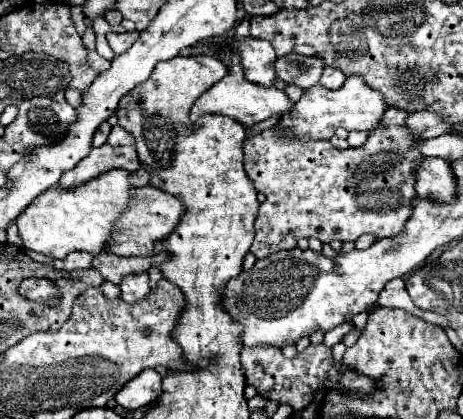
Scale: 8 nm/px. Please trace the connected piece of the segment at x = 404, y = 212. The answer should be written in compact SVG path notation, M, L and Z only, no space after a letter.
M275 124L263 132L251 132L247 138L245 138L245 144L243 144L243 150L245 150L245 172L247 176L253 180L253 186L257 188L257 192L263 192L267 196L265 202L259 204L259 214L255 218L255 240L253 240L253 246L251 246L251 252L257 256L257 258L267 258L271 252L277 252L277 250L289 250L293 248L293 240L295 238L309 238L309 236L315 236L319 238L321 242L331 242L331 240L357 240L361 234L373 234L377 238L391 238L391 236L397 236L399 232L403 232L405 228L405 222L411 218L411 212L413 212L413 198L415 198L415 172L419 168L419 164L423 162L423 154L417 150L417 144L421 140L415 140L415 136L411 136L411 130L407 126L399 126L399 124L391 124L391 126L379 126L375 128L367 142L359 148L347 148L347 150L337 150L331 146L329 140L303 140L295 134L291 134L287 128L283 128L281 124Z

